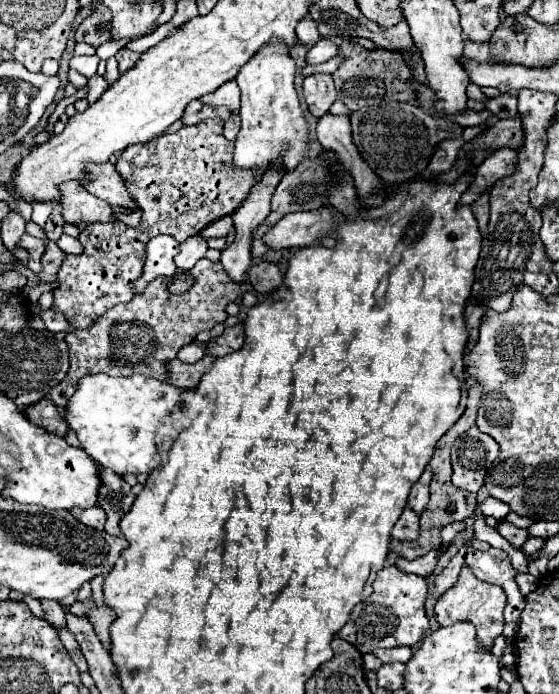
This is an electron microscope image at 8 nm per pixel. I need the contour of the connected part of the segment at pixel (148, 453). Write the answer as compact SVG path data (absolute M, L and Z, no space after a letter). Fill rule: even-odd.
M105 373L85 375L65 407L63 419L77 433L81 449L101 467L117 475L151 473L155 461L155 425L181 405L183 391L145 375L109 377Z

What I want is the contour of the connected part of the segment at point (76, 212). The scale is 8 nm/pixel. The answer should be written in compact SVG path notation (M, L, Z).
M67 181L59 185L61 197L59 203L63 205L63 219L67 223L77 225L79 221L85 223L103 223L113 221L113 209L103 199L97 199L95 195L89 195L85 187L77 181Z

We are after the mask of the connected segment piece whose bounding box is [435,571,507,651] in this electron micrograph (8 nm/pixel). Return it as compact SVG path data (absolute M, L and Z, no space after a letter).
M461 571L457 583L447 589L435 605L435 619L441 627L445 625L453 625L457 621L469 621L475 625L477 629L477 643L481 649L489 651L493 647L495 637L499 637L503 633L503 609L507 605L507 597L503 593L501 587L497 585L489 585L489 583L481 583L475 575L471 575L471 571Z

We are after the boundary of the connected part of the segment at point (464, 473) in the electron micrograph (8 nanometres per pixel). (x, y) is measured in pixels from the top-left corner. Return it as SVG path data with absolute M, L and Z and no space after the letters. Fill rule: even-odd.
M471 427L461 439L451 445L451 465L453 465L453 485L471 493L483 487L488 467L499 455L499 445L493 437Z

